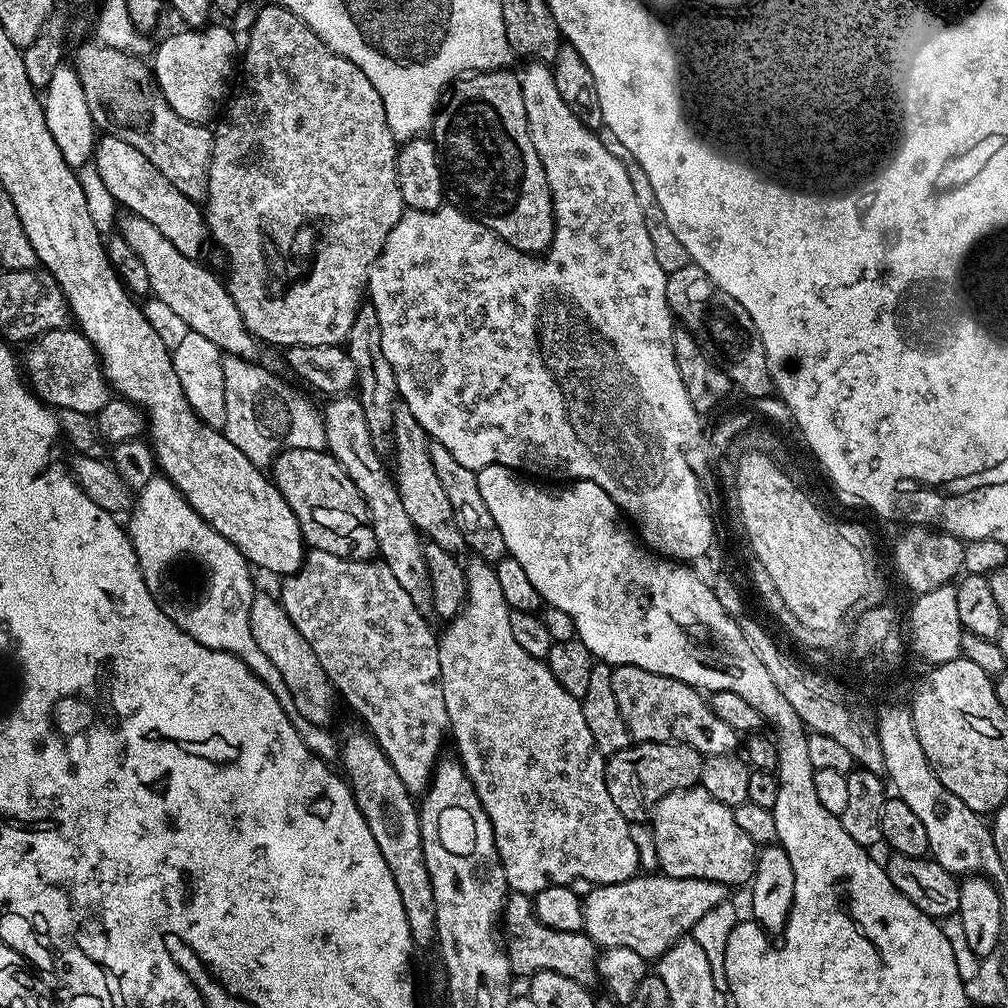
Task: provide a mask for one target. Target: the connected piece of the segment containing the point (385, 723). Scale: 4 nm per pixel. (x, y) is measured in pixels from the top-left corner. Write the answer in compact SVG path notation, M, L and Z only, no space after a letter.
M313 548L305 555L299 570L292 573L291 576L283 577L281 584L284 585L281 586L280 592L278 591L280 605L284 607L290 622L294 622L294 626L300 631L302 638L306 638L306 642L310 642L310 650L314 650L322 670L326 670L333 689L342 697L343 703L345 700L364 719L365 725L363 724L363 727L376 739L378 746L386 754L390 766L394 766L394 770L398 770L398 778L402 778L406 790L413 794L423 793L434 775L438 761L441 759L442 753L440 751L444 748L444 739L447 741L450 736L446 698L442 698L442 686L440 685L438 636L435 631L432 633L431 626L424 621L427 620L425 613L416 609L410 594L406 594L406 590L402 590L398 578L394 578L394 574L390 574L390 566L386 566L383 560L379 558L351 560L338 554L326 554L326 550Z

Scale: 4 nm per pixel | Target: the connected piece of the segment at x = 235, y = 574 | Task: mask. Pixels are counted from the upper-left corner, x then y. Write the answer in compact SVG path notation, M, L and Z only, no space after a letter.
M154 474L146 486L138 489L134 507L127 521L126 531L132 539L136 557L142 570L142 578L150 594L160 602L160 609L194 642L215 652L229 652L238 657L259 680L274 694L276 703L286 710L294 730L306 742L308 749L318 758L329 762L339 761L340 740L328 733L322 724L306 722L298 714L298 706L282 682L282 674L262 654L254 634L250 634L250 606L252 572L249 562L218 530L210 527L186 502L186 498L163 474Z

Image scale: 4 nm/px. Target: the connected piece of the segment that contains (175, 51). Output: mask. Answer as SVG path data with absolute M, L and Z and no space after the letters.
M208 26L203 30L180 30L184 32L176 32L173 36L166 37L157 46L156 57L150 60L160 93L164 95L166 102L174 110L174 114L178 114L183 120L190 121L191 124L204 124L212 115L215 117L221 111L226 100L224 87L227 86L228 79L232 76L232 67L235 64L237 67L238 64L238 44L236 48L236 40L232 37L231 30L212 27Z

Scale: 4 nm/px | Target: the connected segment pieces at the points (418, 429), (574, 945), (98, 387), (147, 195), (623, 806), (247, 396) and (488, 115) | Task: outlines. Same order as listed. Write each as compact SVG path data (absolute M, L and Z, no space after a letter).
M403 402L397 403L392 426L391 459L396 460L394 479L398 494L402 498L402 506L406 506L406 514L410 514L410 522L414 522L421 537L427 538L447 552L456 554L459 553L460 547L462 549L465 547L466 541L454 518L450 498L446 498L446 490L442 490L442 482L434 471L434 462L430 462L429 443L430 437L418 422L418 418L410 414L410 410Z
M509 891L508 898L504 901L502 936L504 951L508 953L508 961L517 977L528 978L533 972L554 970L585 986L597 983L598 945L583 932L550 930L550 926L542 926L542 922L538 922L538 918L532 913L532 896L527 892Z
M73 327L59 328L37 336L29 343L23 367L32 390L55 409L81 411L94 416L110 399L110 385L104 377L100 357L92 343Z
M104 134L97 139L94 163L98 178L102 178L106 190L110 190L121 209L146 218L146 222L152 223L180 253L186 254L186 258L200 260L203 257L204 243L208 244L210 237L201 205L186 198L186 194L176 189L174 182L162 178L158 166L154 166L142 150L130 146L130 142L122 138Z
M675 740L633 742L626 750L618 750L618 754L605 759L606 790L610 790L614 806L618 806L629 822L644 822L649 819L656 803L666 798L666 794L697 787L703 765L704 757L689 744L677 744Z
M228 354L224 356L224 389L226 390L226 422L223 433L226 439L234 442L250 462L257 466L271 465L276 458L277 452L285 452L291 448L302 450L324 450L327 449L326 430L319 411L312 409L312 404L302 397L296 396L296 392L280 376L267 372L260 364L252 364L251 359Z
M512 70L474 72L455 81L446 103L437 111L430 129L436 141L442 167L447 173L450 192L457 196L459 207L473 220L488 228L493 237L523 252L543 254L554 238L556 215L552 205L552 191L546 170L534 150L532 128L526 118L526 102L522 102L520 77Z

